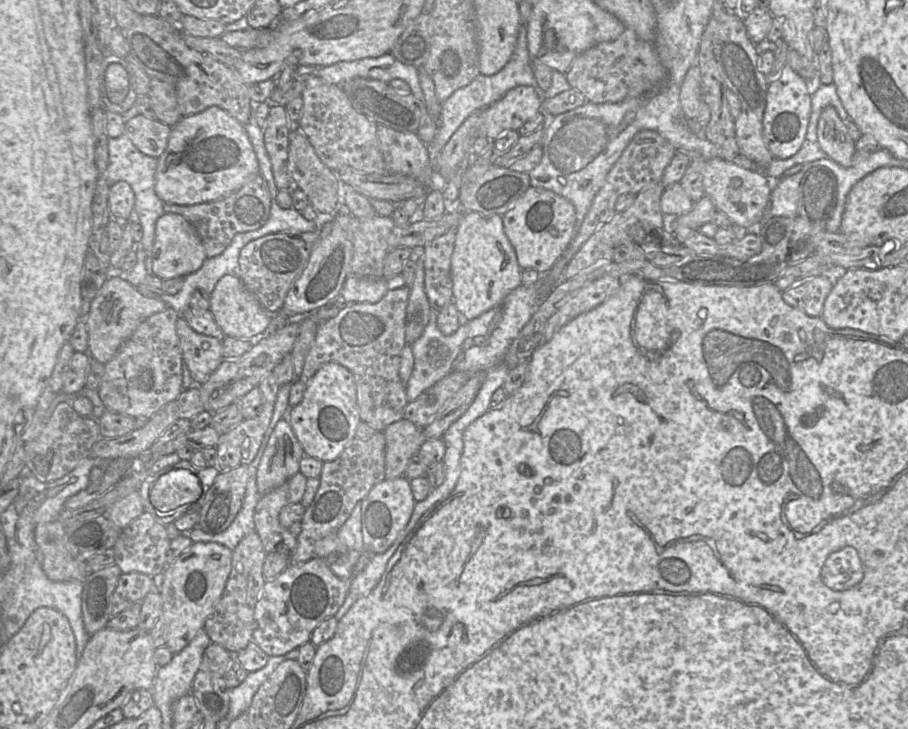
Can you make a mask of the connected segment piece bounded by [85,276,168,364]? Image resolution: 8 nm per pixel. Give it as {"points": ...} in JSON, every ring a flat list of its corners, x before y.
{"points":[[110,276,89,305,85,321,88,332,88,354,103,364,108,363,142,321,164,311,167,307,167,304,160,299,144,296,120,276]]}

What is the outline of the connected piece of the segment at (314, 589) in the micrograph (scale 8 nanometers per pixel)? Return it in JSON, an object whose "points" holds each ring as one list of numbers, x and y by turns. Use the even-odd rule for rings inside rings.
{"points":[[322,558,290,565,275,579,267,580,254,611,253,641,269,656,285,655,310,642,315,628,334,617,343,605,351,580,342,580]]}

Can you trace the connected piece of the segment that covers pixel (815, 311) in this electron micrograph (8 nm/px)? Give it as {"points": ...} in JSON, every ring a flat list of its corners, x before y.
{"points":[[818,275,781,292,783,301,809,317,821,316,824,302,832,289,832,281]]}

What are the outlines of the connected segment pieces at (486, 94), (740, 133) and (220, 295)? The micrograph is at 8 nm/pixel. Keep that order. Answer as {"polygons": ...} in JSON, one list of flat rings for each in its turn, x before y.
{"polygons":[[[521,27,517,45,510,60,499,72,487,76,482,74,478,75,471,83,453,92,452,95,440,105,440,126,435,138,429,144,432,156,441,152,451,136,470,115,490,107,499,101,508,91,518,86,530,86,534,88,542,100,553,98,556,95,571,89,565,74,555,70,553,70,552,84,548,90,544,91,538,86,534,76,532,61,529,57,523,27]],[[713,8,712,12,713,17,717,20,717,29,712,38,711,50,725,85,737,96,741,104,741,112,735,120,735,136,739,151,756,164,757,170,762,170,774,158,767,148,763,135,763,116,769,74,764,75,758,69,759,52,756,44,747,34,744,19,732,11]],[[231,275,223,276,210,293,209,310,225,336,247,340,268,332,275,316,260,305,238,276]]]}

